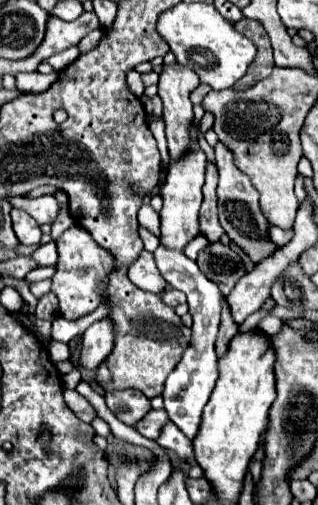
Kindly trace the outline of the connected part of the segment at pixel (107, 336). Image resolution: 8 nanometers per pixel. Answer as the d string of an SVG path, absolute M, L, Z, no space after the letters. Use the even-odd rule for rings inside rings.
M108 318L94 322L84 334L82 334L82 350L78 362L56 362L56 368L60 374L68 374L70 368L86 368L86 370L96 370L100 362L108 356L108 352L114 346L114 332L112 332L112 322Z

